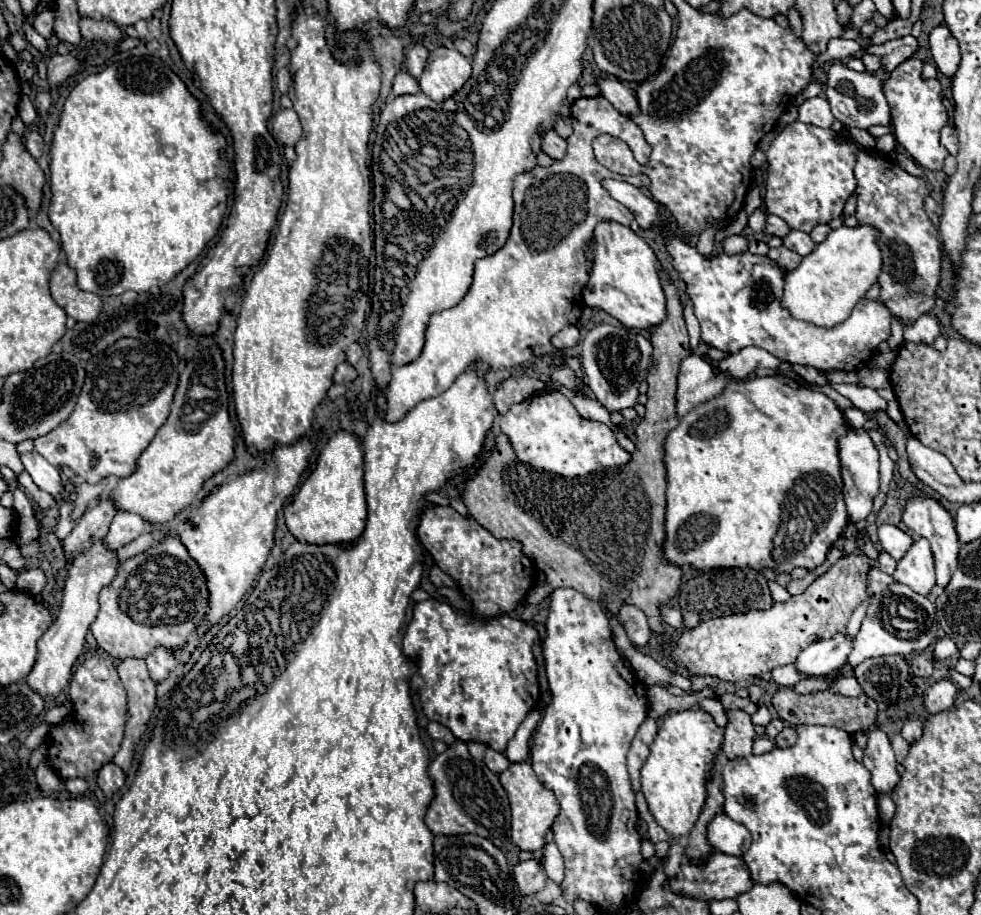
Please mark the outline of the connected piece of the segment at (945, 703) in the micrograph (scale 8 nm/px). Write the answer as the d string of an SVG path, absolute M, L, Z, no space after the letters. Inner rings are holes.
M939 680L927 690L923 706L929 714L939 714L955 704L955 696L957 696L957 688L949 680Z

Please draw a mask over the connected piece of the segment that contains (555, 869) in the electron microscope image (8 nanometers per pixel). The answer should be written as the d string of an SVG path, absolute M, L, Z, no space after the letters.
M547 844L547 846L545 846L543 868L545 868L547 876L549 876L555 884L561 884L561 882L563 882L563 856L561 856L561 852L559 852L559 848L557 848L555 844Z

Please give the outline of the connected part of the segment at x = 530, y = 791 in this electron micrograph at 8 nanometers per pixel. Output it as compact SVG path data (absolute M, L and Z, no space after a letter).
M529 762L511 764L507 770L499 774L503 788L507 790L509 804L511 804L511 840L521 848L535 852L545 846L545 834L549 832L555 816L559 814L559 802L553 792L545 790L537 780Z

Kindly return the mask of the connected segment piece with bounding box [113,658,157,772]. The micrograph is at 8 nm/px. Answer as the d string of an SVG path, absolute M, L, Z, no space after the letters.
M127 658L125 662L119 662L117 672L127 692L127 722L121 748L113 756L113 762L127 772L131 766L133 748L141 734L145 732L145 724L149 722L149 716L155 708L157 682L149 676L145 660Z

